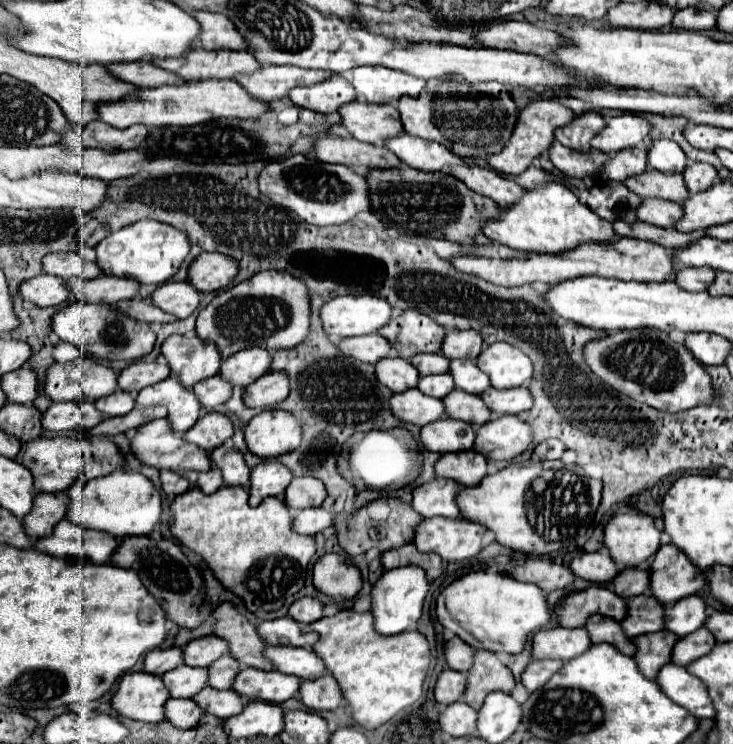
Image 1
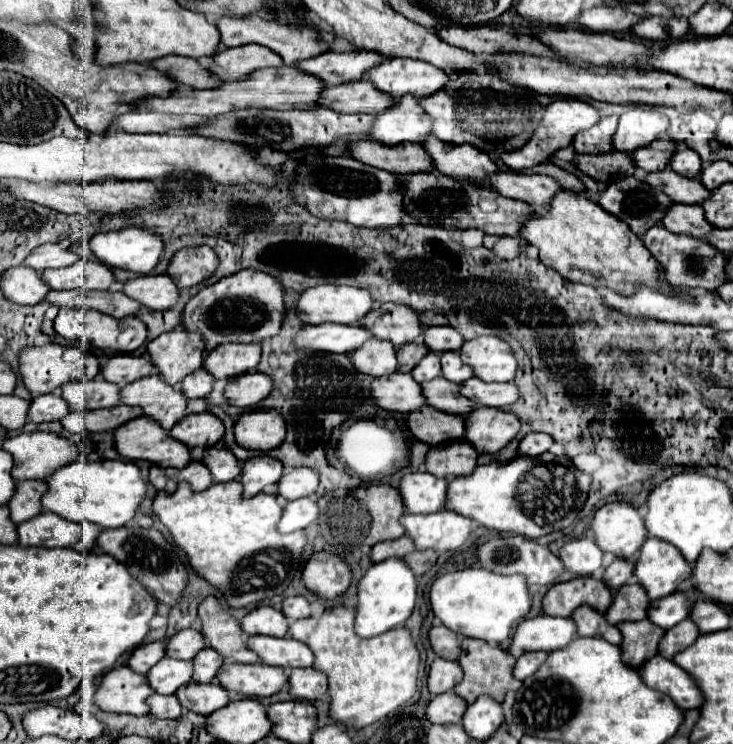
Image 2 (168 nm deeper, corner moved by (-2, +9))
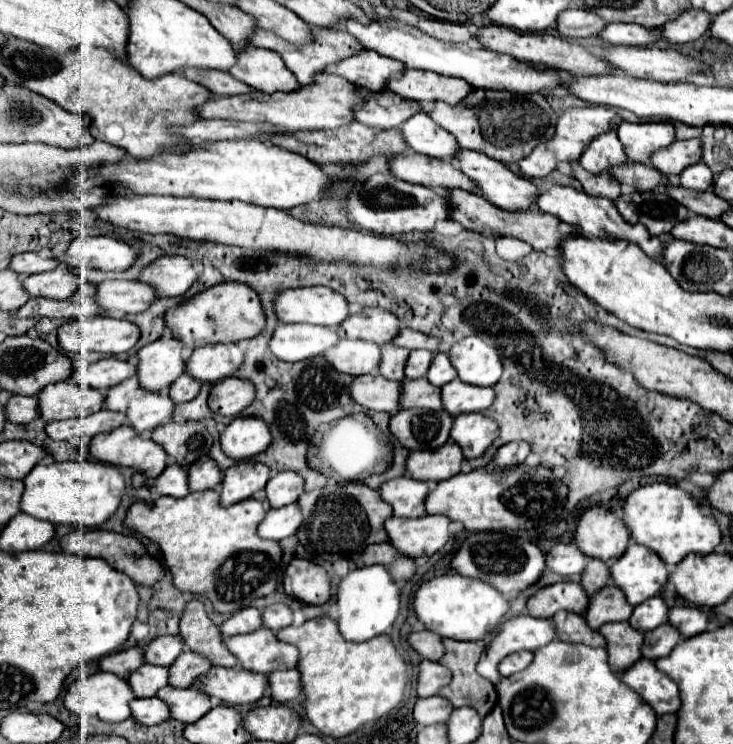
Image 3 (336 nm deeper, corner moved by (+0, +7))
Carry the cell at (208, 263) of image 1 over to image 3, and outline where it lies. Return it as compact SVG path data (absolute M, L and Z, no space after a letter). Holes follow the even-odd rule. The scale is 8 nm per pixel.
M164 255L150 263L140 281L152 285L158 297L178 297L184 295L200 277L194 261L184 255Z

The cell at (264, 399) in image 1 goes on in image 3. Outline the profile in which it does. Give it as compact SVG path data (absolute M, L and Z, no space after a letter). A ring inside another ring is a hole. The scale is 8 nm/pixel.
M228 377L212 387L208 405L220 415L234 417L242 413L246 407L250 407L254 397L256 397L254 383L248 383L246 379L240 377Z

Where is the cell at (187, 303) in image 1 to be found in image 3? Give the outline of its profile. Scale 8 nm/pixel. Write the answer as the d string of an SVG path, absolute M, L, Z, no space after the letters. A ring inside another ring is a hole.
M102 281L94 295L106 311L142 313L156 301L156 289L142 281Z

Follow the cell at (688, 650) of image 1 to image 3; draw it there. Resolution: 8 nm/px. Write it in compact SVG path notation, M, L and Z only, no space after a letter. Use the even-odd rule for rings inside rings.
M660 625L654 631L646 631L644 635L644 647L642 647L642 655L650 661L656 661L660 657L670 655L670 651L680 643L682 635L680 631L676 631L676 627L672 625Z

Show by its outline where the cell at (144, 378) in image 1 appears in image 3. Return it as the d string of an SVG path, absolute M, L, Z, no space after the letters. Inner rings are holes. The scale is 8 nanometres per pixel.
M130 355L127 359L120 360L115 356L109 356L92 363L86 369L86 381L94 389L110 389L118 383L122 383L128 377L134 377L137 372L138 360L136 355Z

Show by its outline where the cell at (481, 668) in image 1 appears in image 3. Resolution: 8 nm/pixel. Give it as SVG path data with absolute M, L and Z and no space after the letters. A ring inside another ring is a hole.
M444 639L442 641L444 647L446 647L446 653L444 657L440 659L440 663L444 667L448 667L452 671L452 681L440 689L440 695L446 697L454 707L464 707L464 705L470 705L474 707L482 717L488 715L492 711L492 707L496 705L498 701L498 695L496 695L496 687L486 681L484 677L480 677L476 673L476 663L486 647L484 641L454 641L454 639Z

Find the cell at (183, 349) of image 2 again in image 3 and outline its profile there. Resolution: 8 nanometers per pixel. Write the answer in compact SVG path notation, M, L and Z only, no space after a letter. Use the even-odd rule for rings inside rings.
M166 331L160 339L144 345L138 351L138 379L148 391L164 391L180 375L186 373L186 361L182 355L184 343Z

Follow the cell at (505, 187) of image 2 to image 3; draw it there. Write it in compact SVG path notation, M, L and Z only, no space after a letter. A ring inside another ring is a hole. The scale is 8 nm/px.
M552 185L552 187L548 187L546 191L538 193L538 195L534 197L534 203L538 205L540 211L550 213L550 215L556 215L556 217L562 219L564 223L570 223L570 225L582 229L584 235L608 235L608 237L612 235L612 237L616 237L616 239L628 239L628 241L634 241L636 245L640 245L642 251L644 251L646 255L654 257L654 259L660 259L660 255L662 255L662 253L660 253L660 251L662 251L660 239L654 237L654 235L650 235L650 233L646 231L646 227L640 225L640 223L628 225L628 223L620 217L620 213L616 211L616 207L614 207L614 203L612 203L610 199L598 199L598 197L592 197L592 195L584 193L584 191L576 191L576 189L572 189L572 187Z

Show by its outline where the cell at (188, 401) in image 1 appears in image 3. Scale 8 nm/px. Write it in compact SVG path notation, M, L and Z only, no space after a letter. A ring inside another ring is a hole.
M130 377L108 389L106 407L110 411L124 411L128 423L138 433L152 431L168 423L174 413L174 401L166 393L156 393L140 387L138 377Z

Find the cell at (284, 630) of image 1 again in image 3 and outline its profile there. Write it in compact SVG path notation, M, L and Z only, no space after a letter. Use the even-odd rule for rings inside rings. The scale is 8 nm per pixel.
M246 607L244 611L238 611L230 619L226 619L220 631L224 637L234 637L234 635L252 633L260 627L262 627L262 611L256 607Z

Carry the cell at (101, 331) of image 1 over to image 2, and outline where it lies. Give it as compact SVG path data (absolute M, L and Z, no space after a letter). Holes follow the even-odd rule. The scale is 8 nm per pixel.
M62 309L54 319L54 331L68 341L88 341L98 349L112 349L116 353L136 351L146 341L146 325L138 317L114 319L98 311L80 311L80 309Z

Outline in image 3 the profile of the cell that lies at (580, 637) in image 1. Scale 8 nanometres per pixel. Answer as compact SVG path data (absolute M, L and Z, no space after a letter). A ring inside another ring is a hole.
M518 615L514 619L508 619L502 625L500 633L488 643L476 671L496 685L498 663L504 657L522 649L536 651L554 639L556 639L556 625L552 623L552 619L538 619L530 615Z

